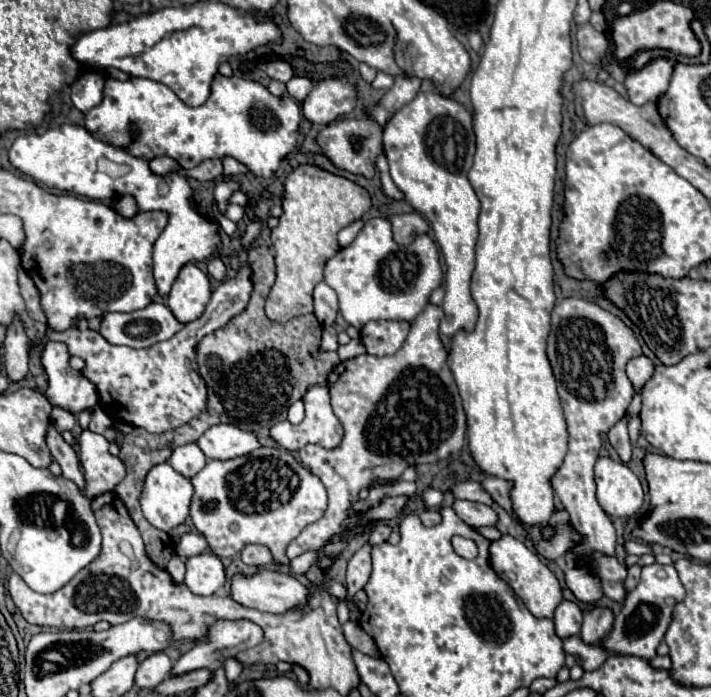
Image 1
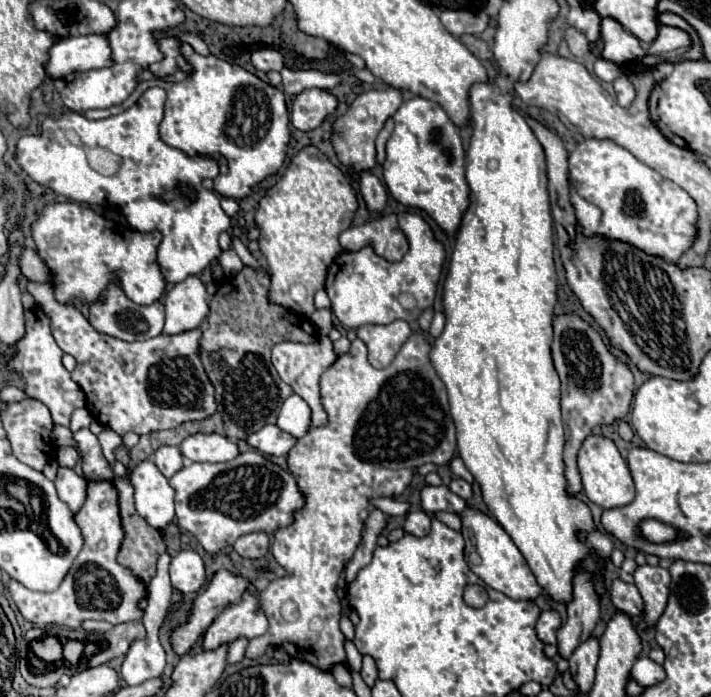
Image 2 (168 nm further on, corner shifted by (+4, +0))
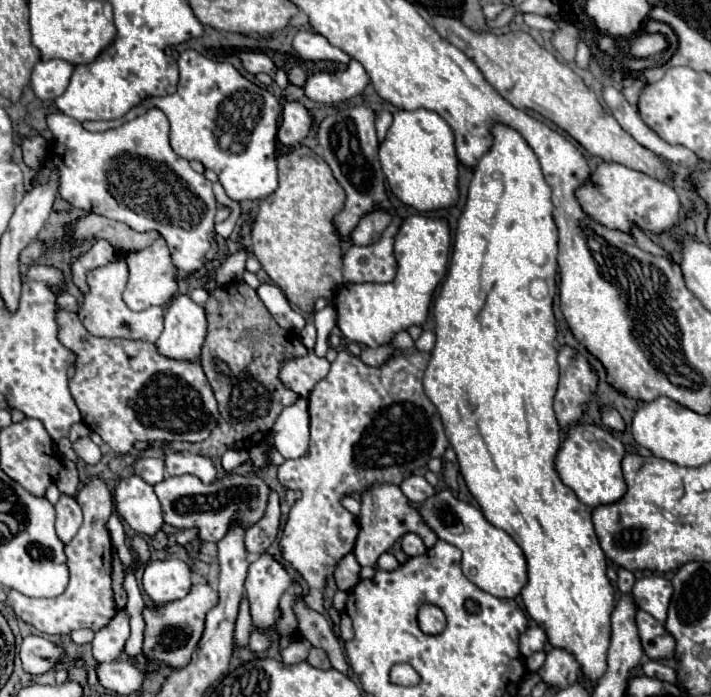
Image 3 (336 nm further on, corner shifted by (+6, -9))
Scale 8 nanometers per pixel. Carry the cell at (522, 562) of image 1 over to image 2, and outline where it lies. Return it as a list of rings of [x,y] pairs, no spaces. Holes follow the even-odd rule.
[[[467,506],[461,514],[461,534],[465,538],[465,560],[471,572],[475,572],[487,586],[493,590],[503,592],[505,596],[513,600],[533,600],[541,594],[541,586],[535,580],[535,574],[531,572],[527,560],[511,540],[511,536],[487,514],[479,512],[477,508]]]

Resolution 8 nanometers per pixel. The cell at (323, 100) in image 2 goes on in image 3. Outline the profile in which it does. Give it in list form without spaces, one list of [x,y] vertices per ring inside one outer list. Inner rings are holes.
[[[289,101],[283,107],[283,121],[277,133],[277,139],[283,145],[297,145],[301,143],[313,127],[313,115],[297,101]]]

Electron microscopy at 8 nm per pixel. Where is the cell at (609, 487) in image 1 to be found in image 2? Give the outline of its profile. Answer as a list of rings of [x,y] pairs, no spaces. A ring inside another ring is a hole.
[[[589,434],[577,454],[577,468],[583,480],[583,490],[591,502],[595,502],[601,508],[619,508],[629,504],[635,498],[635,486],[633,478],[629,474],[629,466],[619,454],[617,446],[613,440],[597,434]]]

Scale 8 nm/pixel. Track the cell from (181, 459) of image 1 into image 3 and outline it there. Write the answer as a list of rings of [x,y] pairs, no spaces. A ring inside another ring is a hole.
[[[139,457],[135,461],[135,473],[143,477],[149,485],[157,485],[163,481],[165,473],[165,463],[161,457]]]

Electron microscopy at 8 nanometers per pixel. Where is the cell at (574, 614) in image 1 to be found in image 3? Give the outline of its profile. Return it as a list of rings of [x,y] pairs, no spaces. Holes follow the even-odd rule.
[[[533,625],[529,627],[521,639],[519,639],[519,649],[525,657],[537,653],[537,651],[543,651],[545,649],[545,643],[547,643],[547,635],[545,635],[545,629],[539,627],[539,625]]]

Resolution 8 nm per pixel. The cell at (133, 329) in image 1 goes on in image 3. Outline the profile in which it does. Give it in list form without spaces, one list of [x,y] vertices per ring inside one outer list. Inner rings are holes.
[[[113,261],[101,269],[93,269],[87,277],[89,293],[85,295],[85,303],[79,309],[79,319],[85,329],[95,337],[107,339],[131,339],[131,341],[151,341],[155,343],[163,329],[163,309],[151,307],[145,311],[131,311],[121,299],[123,287],[127,279],[127,265],[123,261]]]

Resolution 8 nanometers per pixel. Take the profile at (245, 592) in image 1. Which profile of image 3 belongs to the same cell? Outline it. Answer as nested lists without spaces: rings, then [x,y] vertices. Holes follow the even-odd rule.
[[[197,583],[191,587],[187,597],[179,601],[171,601],[163,607],[145,607],[145,641],[143,641],[143,655],[151,659],[155,665],[181,669],[187,667],[191,661],[191,653],[201,639],[205,615],[219,603],[217,591],[209,583]]]

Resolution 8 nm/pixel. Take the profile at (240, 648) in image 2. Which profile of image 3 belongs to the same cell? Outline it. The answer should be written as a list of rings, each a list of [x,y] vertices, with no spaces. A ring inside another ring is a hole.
[[[243,597],[241,607],[239,607],[239,617],[237,617],[237,627],[235,627],[235,645],[237,645],[237,649],[247,647],[251,627],[253,625],[251,625],[251,617],[249,617],[249,603]]]

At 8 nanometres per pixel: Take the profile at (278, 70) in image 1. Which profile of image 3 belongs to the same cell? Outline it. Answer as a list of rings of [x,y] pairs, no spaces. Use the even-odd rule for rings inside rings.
[[[245,51],[239,57],[241,57],[241,63],[243,63],[245,71],[249,71],[251,75],[257,75],[257,73],[273,73],[273,69],[275,69],[275,63],[265,53]]]

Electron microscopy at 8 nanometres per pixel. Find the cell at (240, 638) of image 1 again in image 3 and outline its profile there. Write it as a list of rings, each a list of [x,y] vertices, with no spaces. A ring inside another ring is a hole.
[[[263,553],[249,565],[249,575],[245,581],[245,595],[249,601],[253,625],[257,629],[273,627],[279,597],[289,587],[291,587],[291,581],[289,581],[287,571],[271,555]]]

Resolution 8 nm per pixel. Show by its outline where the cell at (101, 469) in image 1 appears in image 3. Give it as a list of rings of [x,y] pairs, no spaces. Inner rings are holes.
[[[83,437],[83,439],[75,441],[75,443],[73,443],[73,449],[75,449],[75,453],[77,453],[87,465],[95,465],[95,463],[99,463],[99,459],[101,459],[101,449],[99,449],[89,437]]]

